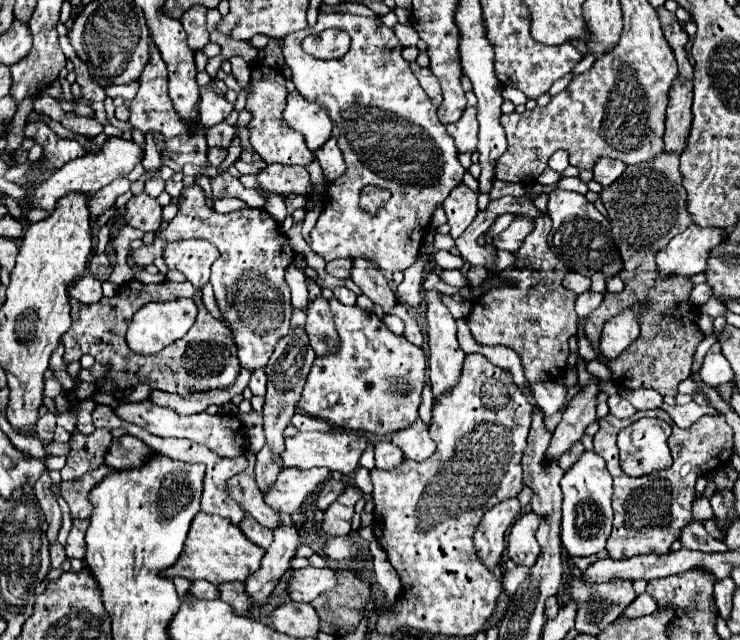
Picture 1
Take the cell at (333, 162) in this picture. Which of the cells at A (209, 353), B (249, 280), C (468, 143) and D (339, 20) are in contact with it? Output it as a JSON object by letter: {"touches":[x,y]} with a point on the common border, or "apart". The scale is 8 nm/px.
{"A":"apart","B":"apart","C":"apart","D":{"touches":[343,155]}}

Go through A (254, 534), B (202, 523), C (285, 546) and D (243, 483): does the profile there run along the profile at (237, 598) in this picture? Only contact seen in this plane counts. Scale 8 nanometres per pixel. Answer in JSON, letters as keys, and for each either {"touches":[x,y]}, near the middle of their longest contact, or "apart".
{"A":"apart","B":{"touches":[231,582]},"C":{"touches":[249,595]},"D":"apart"}

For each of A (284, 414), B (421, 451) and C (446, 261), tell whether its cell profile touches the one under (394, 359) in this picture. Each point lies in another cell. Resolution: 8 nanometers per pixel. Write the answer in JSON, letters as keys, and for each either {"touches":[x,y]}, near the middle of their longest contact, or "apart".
{"A":{"touches":[304,383]},"B":{"touches":[404,427]},"C":"apart"}

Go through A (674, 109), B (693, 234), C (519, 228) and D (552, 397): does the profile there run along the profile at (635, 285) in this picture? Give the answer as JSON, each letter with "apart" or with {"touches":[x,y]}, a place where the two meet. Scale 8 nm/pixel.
{"A":{"touches":[672,153]},"B":{"touches":[669,274]},"C":"apart","D":"apart"}

